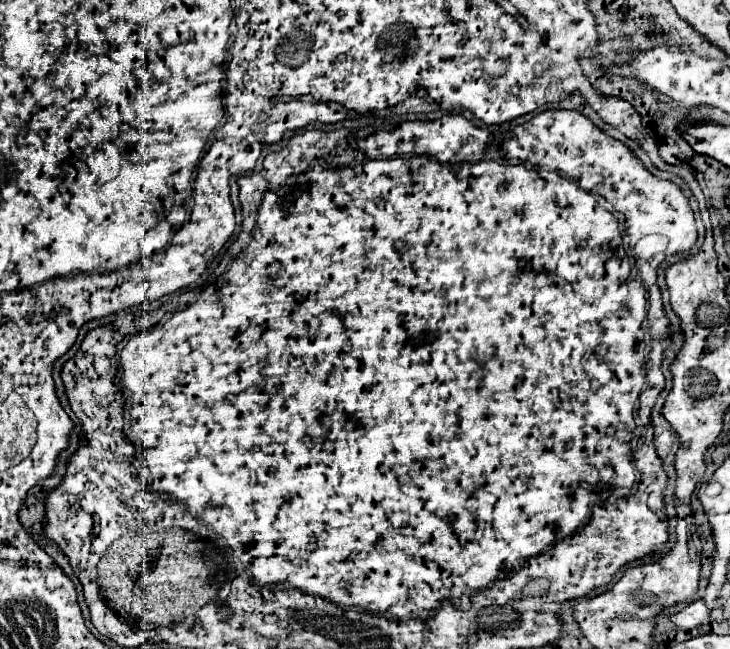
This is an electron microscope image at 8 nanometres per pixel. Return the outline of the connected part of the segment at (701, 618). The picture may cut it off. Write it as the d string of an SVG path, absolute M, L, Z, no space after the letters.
M703 599L693 601L693 603L687 605L683 611L669 615L669 619L671 619L679 629L695 629L697 625L705 623L707 617L709 617L709 611L707 611L707 605L705 605Z

